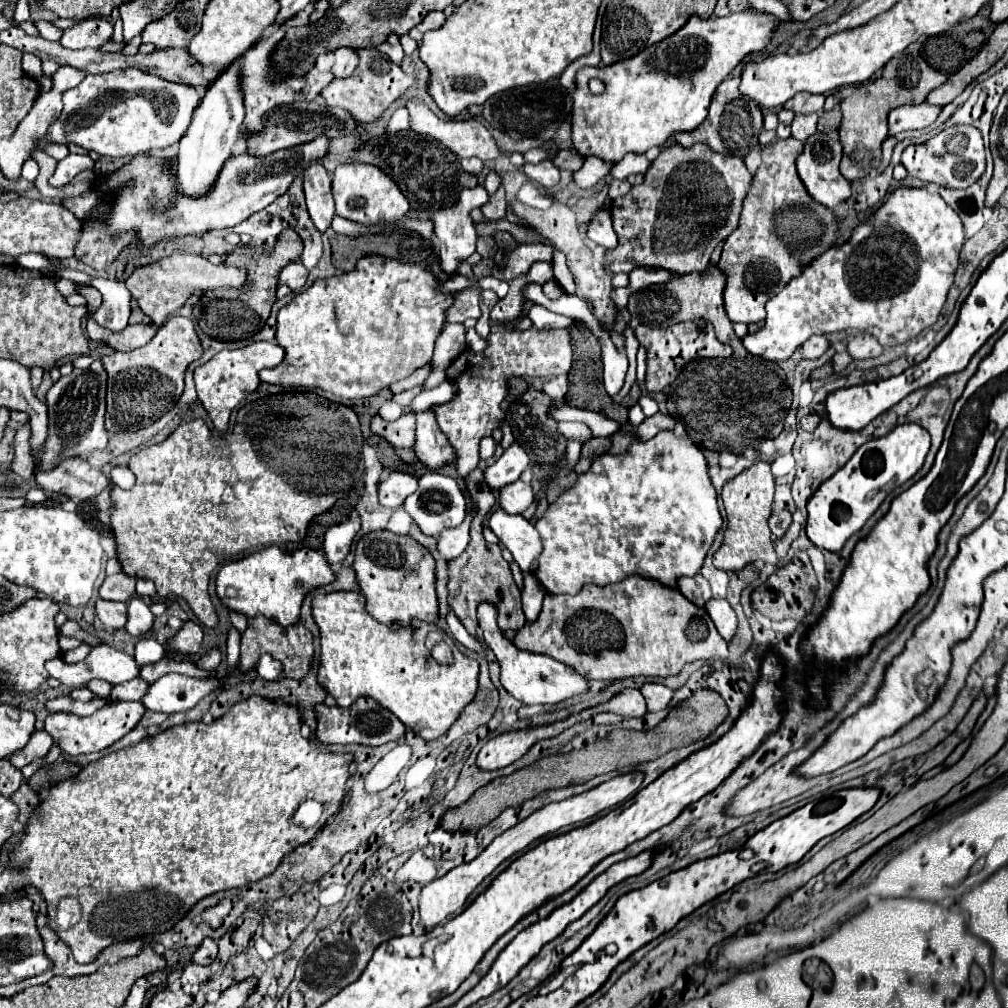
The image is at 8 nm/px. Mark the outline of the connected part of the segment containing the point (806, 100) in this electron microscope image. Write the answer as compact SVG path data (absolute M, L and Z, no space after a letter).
M797 94L797 98L791 98L785 102L785 110L791 110L795 114L821 114L823 112L823 96L821 94Z

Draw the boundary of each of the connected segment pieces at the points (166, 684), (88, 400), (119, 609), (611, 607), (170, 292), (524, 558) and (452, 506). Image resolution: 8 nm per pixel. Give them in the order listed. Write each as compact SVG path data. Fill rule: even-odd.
M165 674L149 686L141 702L153 712L187 712L219 686L219 678L199 679L183 674Z
M101 360L91 362L85 370L73 370L69 376L59 378L47 392L47 410L49 410L49 434L45 438L45 446L41 446L41 462L45 462L45 470L53 470L65 458L83 458L89 452L103 450L107 446L107 430L103 426L105 416L105 388L107 388L107 374Z
M97 600L95 602L97 618L103 622L107 630L121 630L127 622L127 604L123 602L109 602L109 600Z
M631 576L625 582L609 584L609 586L585 584L583 590L575 596L545 594L545 602L539 618L533 624L525 624L517 632L513 642L521 650L551 656L575 668L581 676L589 680L621 680L631 676L671 676L671 674L679 674L685 664L695 660L727 658L727 642L719 636L713 620L705 610L689 602L679 590L667 590L661 584L639 576ZM609 624L613 624L617 632L609 634L607 630Z
M175 252L173 256L167 256L153 264L137 268L125 280L125 285L131 296L137 301L139 308L143 310L143 314L147 314L151 318L151 324L161 328L163 322L189 300L189 296L193 296L193 294L201 296L201 294L205 294L209 290L217 290L217 288L241 288L245 284L245 280L247 280L247 272L243 268L235 268L235 266L227 266L227 264L215 266L199 254Z
M497 508L489 518L489 528L501 540L501 544L513 554L515 562L523 572L531 570L533 560L541 554L541 538L531 522L523 516L505 514L505 510Z
M427 472L419 478L419 488L415 494L411 494L405 504L405 512L419 524L421 532L427 536L439 536L445 528L457 528L467 514L467 496L463 496L463 490L459 488L457 480L439 472Z

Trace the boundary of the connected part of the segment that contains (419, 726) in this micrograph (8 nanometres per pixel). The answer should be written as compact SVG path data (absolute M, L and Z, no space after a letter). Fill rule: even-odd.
M331 592L315 596L313 618L321 630L319 684L341 708L349 708L359 696L373 698L421 738L435 740L453 726L461 710L477 694L477 660L453 648L455 662L451 666L437 664L425 648L429 626L409 630L383 626L367 614L361 592Z

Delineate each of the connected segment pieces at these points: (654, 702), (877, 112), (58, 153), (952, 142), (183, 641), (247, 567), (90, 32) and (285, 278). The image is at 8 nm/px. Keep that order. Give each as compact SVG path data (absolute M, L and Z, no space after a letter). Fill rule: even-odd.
M645 684L643 688L641 688L641 692L643 692L643 696L645 696L645 702L647 702L647 708L651 710L651 712L655 712L655 710L663 710L669 702L671 702L671 698L673 698L673 690L671 688L667 688L667 686L663 686L663 684Z
M899 54L889 62L889 68L883 68L889 74L879 76L869 84L857 86L857 90L841 102L843 120L839 126L839 140L843 144L841 174L849 182L857 182L871 174L881 162L881 144L889 136L887 114L889 110L903 104L923 104L927 94L937 86L945 84L947 76L933 70L921 54Z
M47 142L47 144L45 144L45 154L51 156L51 158L55 158L55 160L59 162L59 160L63 160L63 158L69 154L69 150L67 150L65 144L53 144L53 142Z
M951 126L923 144L907 146L903 150L901 162L907 172L919 180L945 188L967 188L977 182L979 176L985 172L983 138L975 126Z
M187 620L185 626L177 632L177 636L171 640L171 650L181 652L181 654L193 654L193 652L199 652L201 642L203 642L201 626L191 622L191 620Z
M271 546L243 560L225 564L217 576L217 594L223 606L227 606L229 610L241 612L249 618L263 614L281 626L289 626L299 620L305 594L315 586L317 588L327 586L333 580L335 580L335 572L331 570L323 552L317 552L311 548L285 552L277 546ZM297 580L305 580L305 586L299 588L295 584Z
M87 18L71 28L67 28L61 36L61 44L71 50L81 48L97 48L109 42L113 36L113 24L107 18Z
M291 262L289 266L285 266L279 274L279 284L285 284L289 286L291 290L301 290L307 282L307 268L301 264L301 262Z

